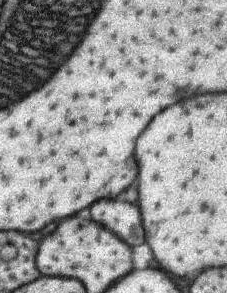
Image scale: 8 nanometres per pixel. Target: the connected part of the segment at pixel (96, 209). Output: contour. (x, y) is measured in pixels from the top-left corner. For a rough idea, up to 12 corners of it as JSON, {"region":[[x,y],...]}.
{"region":[[118,200],[90,206],[102,224],[128,246],[142,244],[136,206]]}

